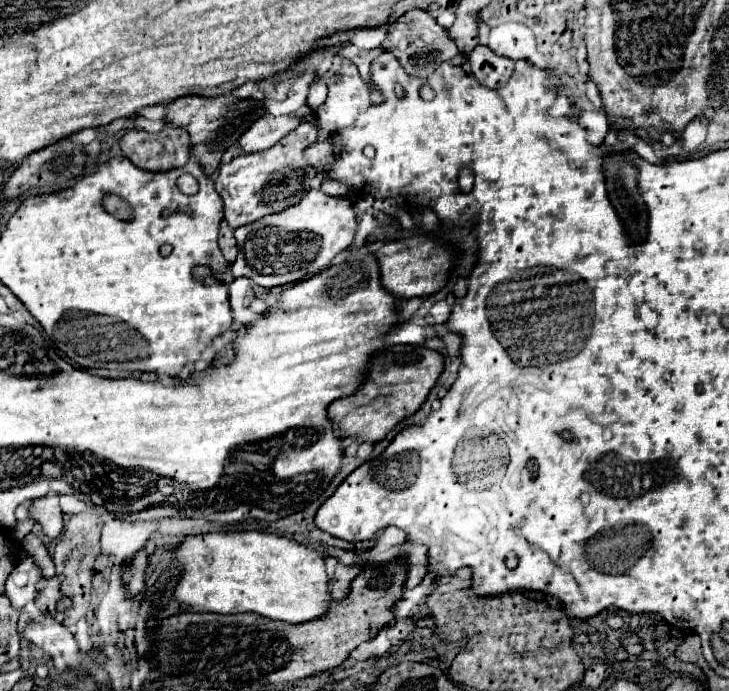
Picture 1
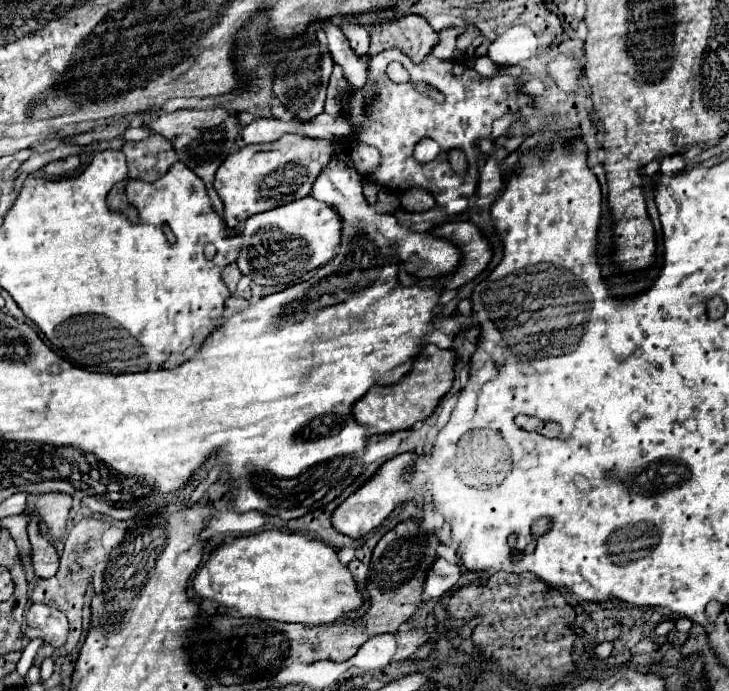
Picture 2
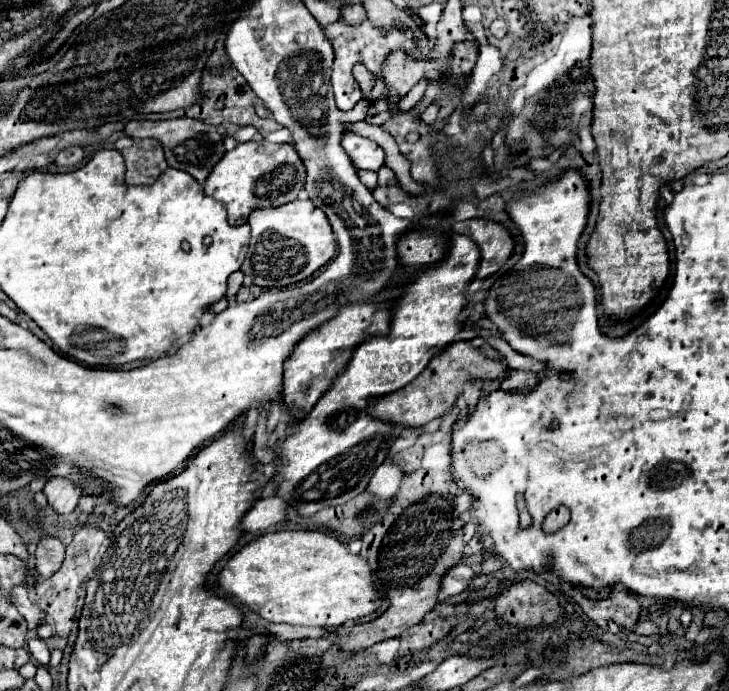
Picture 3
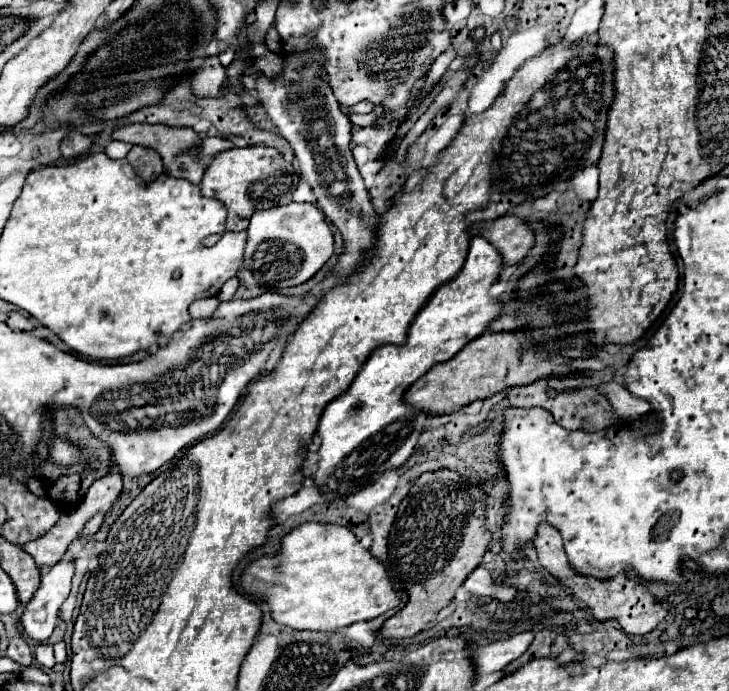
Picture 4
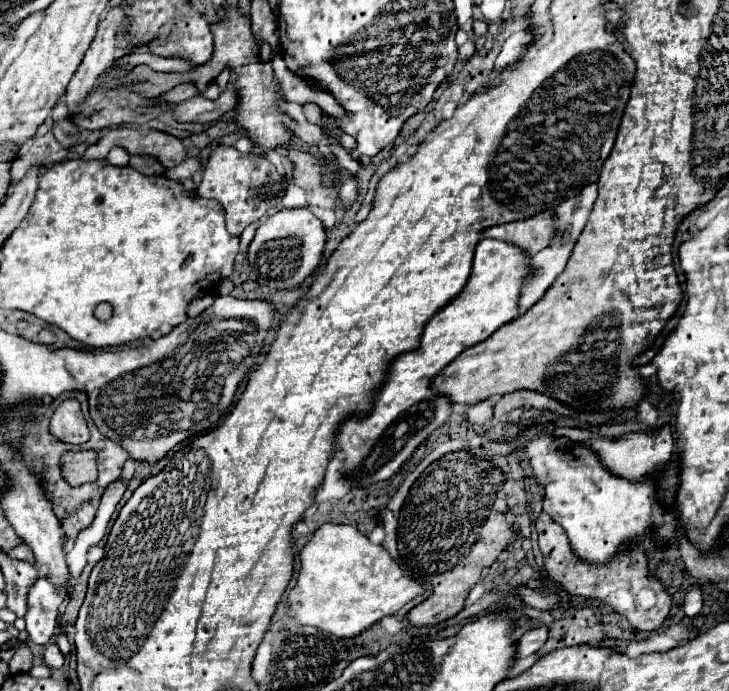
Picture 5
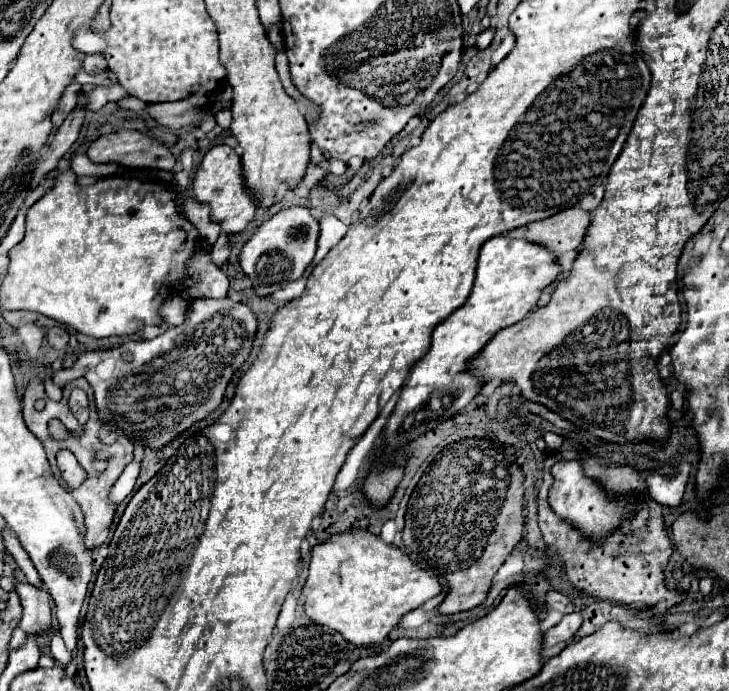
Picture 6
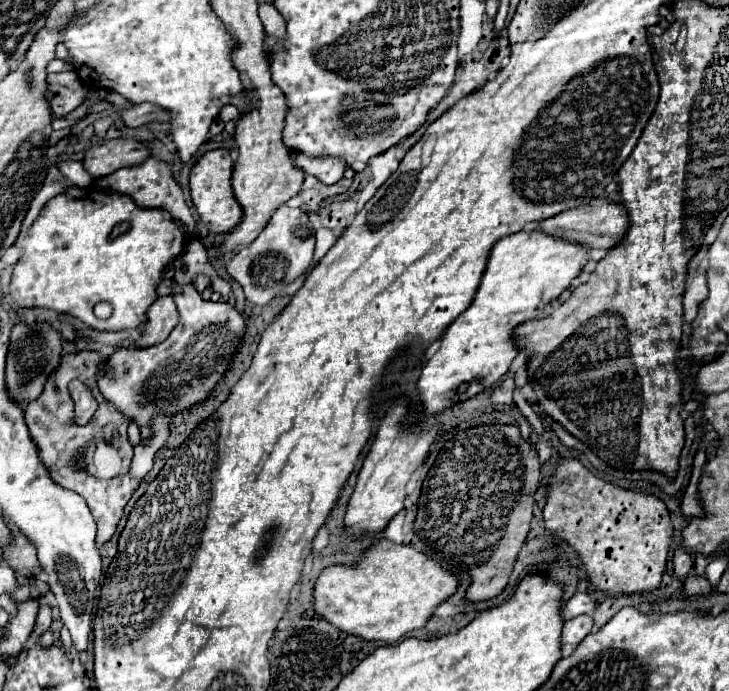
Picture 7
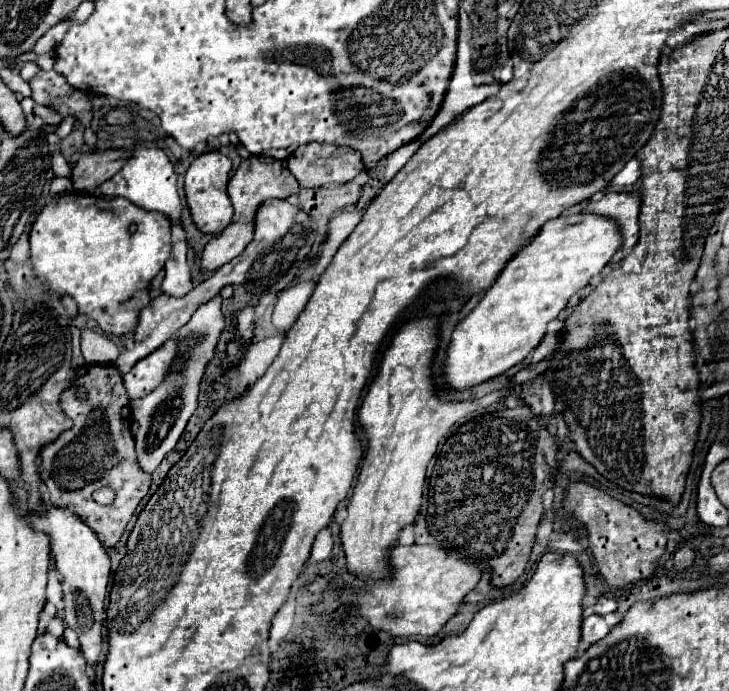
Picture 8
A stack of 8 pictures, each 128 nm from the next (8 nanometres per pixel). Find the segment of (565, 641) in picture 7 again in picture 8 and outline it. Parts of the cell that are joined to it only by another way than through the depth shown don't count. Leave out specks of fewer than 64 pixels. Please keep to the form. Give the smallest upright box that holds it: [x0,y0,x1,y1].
[577,616,610,657]

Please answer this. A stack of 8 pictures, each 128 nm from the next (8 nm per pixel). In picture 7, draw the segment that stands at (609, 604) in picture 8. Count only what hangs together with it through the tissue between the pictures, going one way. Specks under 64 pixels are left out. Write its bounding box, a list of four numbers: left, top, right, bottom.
[564,594,596,616]

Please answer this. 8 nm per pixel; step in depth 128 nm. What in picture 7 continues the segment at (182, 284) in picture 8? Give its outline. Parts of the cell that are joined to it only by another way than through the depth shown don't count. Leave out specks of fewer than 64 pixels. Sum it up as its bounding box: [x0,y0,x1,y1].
[96,284,246,428]

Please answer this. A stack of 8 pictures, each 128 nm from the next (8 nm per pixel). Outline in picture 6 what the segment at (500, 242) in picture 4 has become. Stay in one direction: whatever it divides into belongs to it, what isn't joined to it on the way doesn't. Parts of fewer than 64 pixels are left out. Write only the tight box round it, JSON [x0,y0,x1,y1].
[506,208,590,254]

